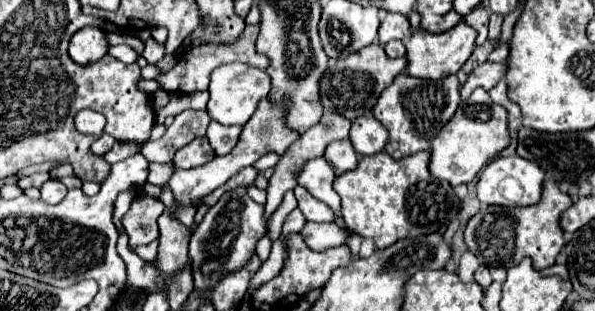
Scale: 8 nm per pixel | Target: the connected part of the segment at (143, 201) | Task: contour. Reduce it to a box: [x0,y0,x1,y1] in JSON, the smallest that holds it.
[123,196,163,250]

